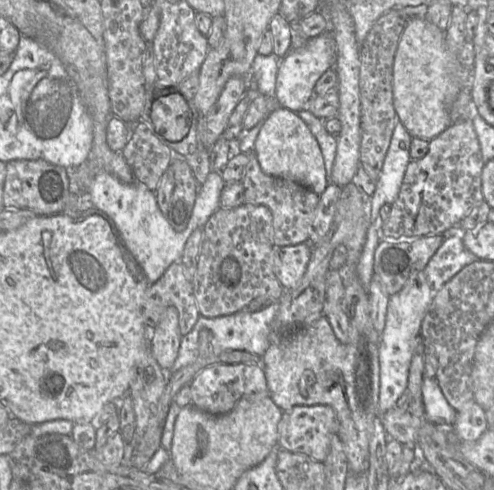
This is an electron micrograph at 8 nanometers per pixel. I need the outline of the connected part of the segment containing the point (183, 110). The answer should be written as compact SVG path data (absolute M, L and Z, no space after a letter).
M179 93L159 97L152 105L153 127L156 133L170 142L179 142L187 136L192 116L187 100Z

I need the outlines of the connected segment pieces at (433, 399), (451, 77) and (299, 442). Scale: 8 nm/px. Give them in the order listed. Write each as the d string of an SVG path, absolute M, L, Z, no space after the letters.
M424 378L422 399L426 418L443 428L451 428L457 412L448 403L435 378Z
M423 16L409 18L399 40L393 65L393 104L400 122L413 137L426 141L437 137L452 123L449 115L451 103L463 88L471 88L473 70L464 67L446 45L445 31Z
M328 405L294 406L282 413L277 426L277 446L293 453L300 453L324 462L330 452L332 437L338 434L340 423L335 410Z

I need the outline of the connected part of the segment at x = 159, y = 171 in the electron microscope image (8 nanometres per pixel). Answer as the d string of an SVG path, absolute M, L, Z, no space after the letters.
M142 121L131 127L129 140L120 153L130 167L135 181L153 192L175 157L168 145Z

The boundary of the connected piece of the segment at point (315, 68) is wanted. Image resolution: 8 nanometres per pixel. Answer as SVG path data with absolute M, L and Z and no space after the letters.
M329 29L317 37L308 39L303 46L291 49L279 62L274 96L278 105L293 112L306 108L315 95L316 82L328 69L335 67L335 63L336 42Z

